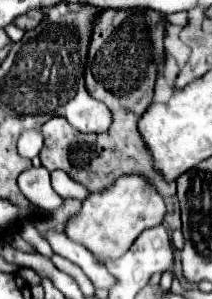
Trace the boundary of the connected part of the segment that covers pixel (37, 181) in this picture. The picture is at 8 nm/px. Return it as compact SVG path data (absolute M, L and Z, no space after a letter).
M32 167L24 171L18 177L18 187L28 201L36 203L44 211L58 209L64 203L64 199L52 189L50 171L44 167Z

